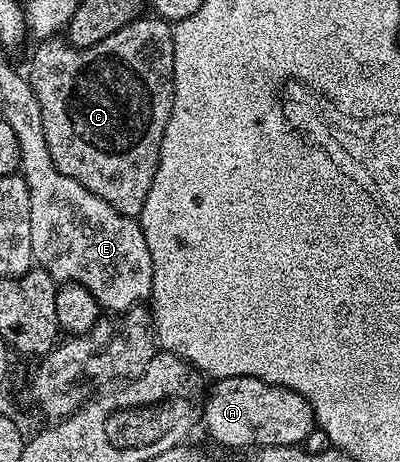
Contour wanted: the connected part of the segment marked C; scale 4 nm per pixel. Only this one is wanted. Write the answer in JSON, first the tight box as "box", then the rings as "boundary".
{"box":[29,18,175,217],"boundary":[[[140,18],[127,24],[117,34],[109,34],[109,38],[101,38],[88,48],[74,48],[63,38],[48,38],[38,45],[39,49],[31,56],[31,72],[29,79],[37,94],[37,102],[41,102],[41,122],[45,126],[45,142],[49,142],[49,154],[61,174],[79,180],[97,198],[105,198],[121,214],[138,217],[145,206],[145,198],[149,194],[149,186],[153,186],[155,171],[159,165],[159,151],[165,134],[165,126],[169,122],[169,114],[173,110],[173,94],[175,79],[173,78],[173,28],[162,18]]]}

